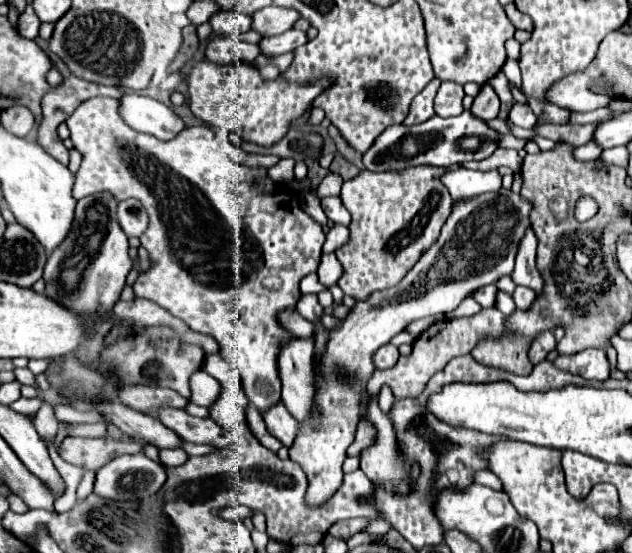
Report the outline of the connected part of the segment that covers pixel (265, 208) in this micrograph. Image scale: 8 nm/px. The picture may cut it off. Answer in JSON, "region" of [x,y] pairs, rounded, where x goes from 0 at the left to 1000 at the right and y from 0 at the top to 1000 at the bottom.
{"region":[[[155,174],[127,188],[104,217],[117,268],[130,278],[130,300],[114,354],[127,362],[152,347],[171,347],[184,362],[218,358],[225,365],[237,405],[222,427],[222,438],[241,467],[241,488],[218,499],[212,532],[247,546],[272,571],[291,579],[307,600],[335,608],[348,622],[348,644],[377,665],[396,731],[418,745],[427,731],[443,723],[437,647],[443,622],[462,611],[440,586],[437,568],[468,553],[475,535],[472,510],[484,495],[500,492],[516,434],[513,416],[475,376],[475,351],[465,344],[453,336],[440,340],[434,351],[402,344],[402,325],[421,318],[418,304],[383,304],[364,286],[324,269],[321,248],[331,246],[321,244],[334,241],[331,228],[294,231],[275,253],[256,257],[237,242],[209,235],[193,217],[187,195],[187,181]]]}

